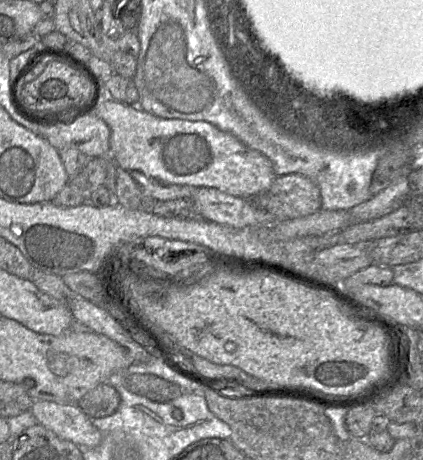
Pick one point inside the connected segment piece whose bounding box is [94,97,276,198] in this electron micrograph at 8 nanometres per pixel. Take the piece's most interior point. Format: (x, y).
(196, 153)

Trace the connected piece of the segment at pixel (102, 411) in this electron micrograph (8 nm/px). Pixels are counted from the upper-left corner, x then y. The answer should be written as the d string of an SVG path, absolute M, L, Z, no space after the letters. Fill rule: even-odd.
M102 383L87 392L76 405L90 418L113 414L121 402L119 392L110 384Z

